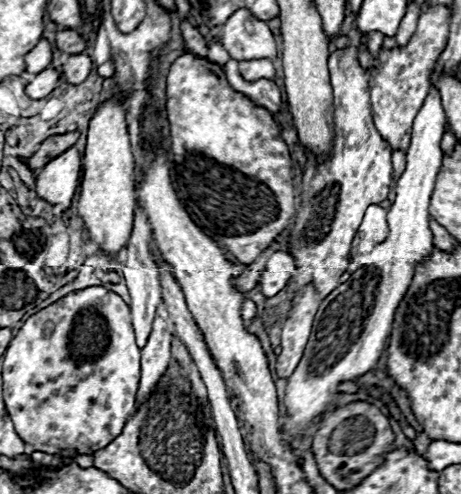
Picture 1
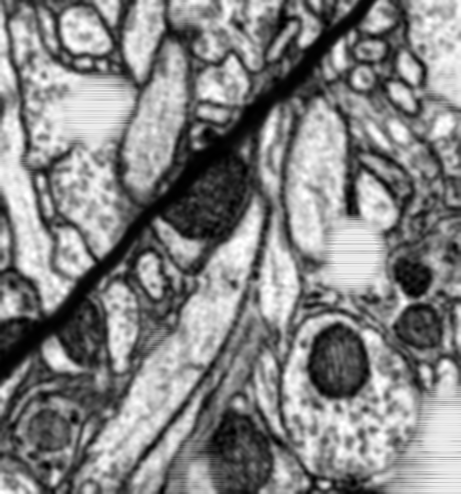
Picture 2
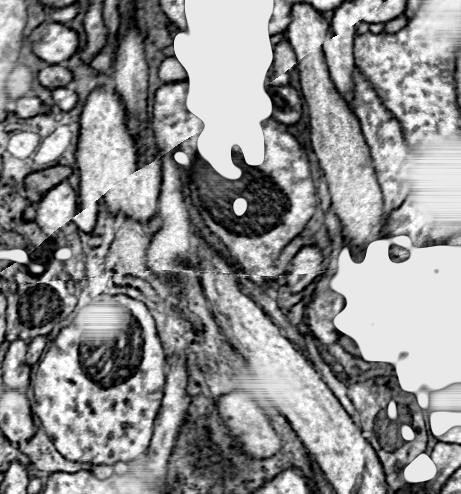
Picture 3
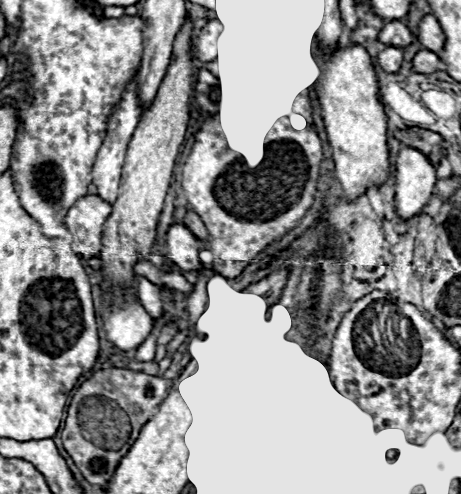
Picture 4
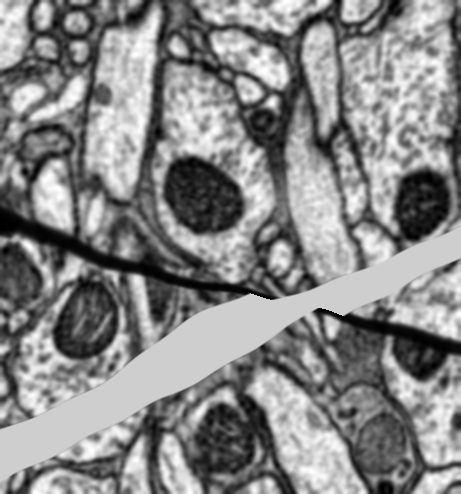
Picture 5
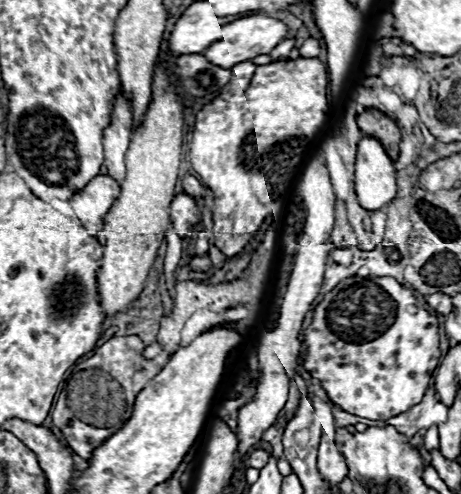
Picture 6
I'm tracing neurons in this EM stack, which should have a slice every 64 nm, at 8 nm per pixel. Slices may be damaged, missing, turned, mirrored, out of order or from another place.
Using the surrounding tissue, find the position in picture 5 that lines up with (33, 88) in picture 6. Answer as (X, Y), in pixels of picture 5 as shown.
(427, 143)

